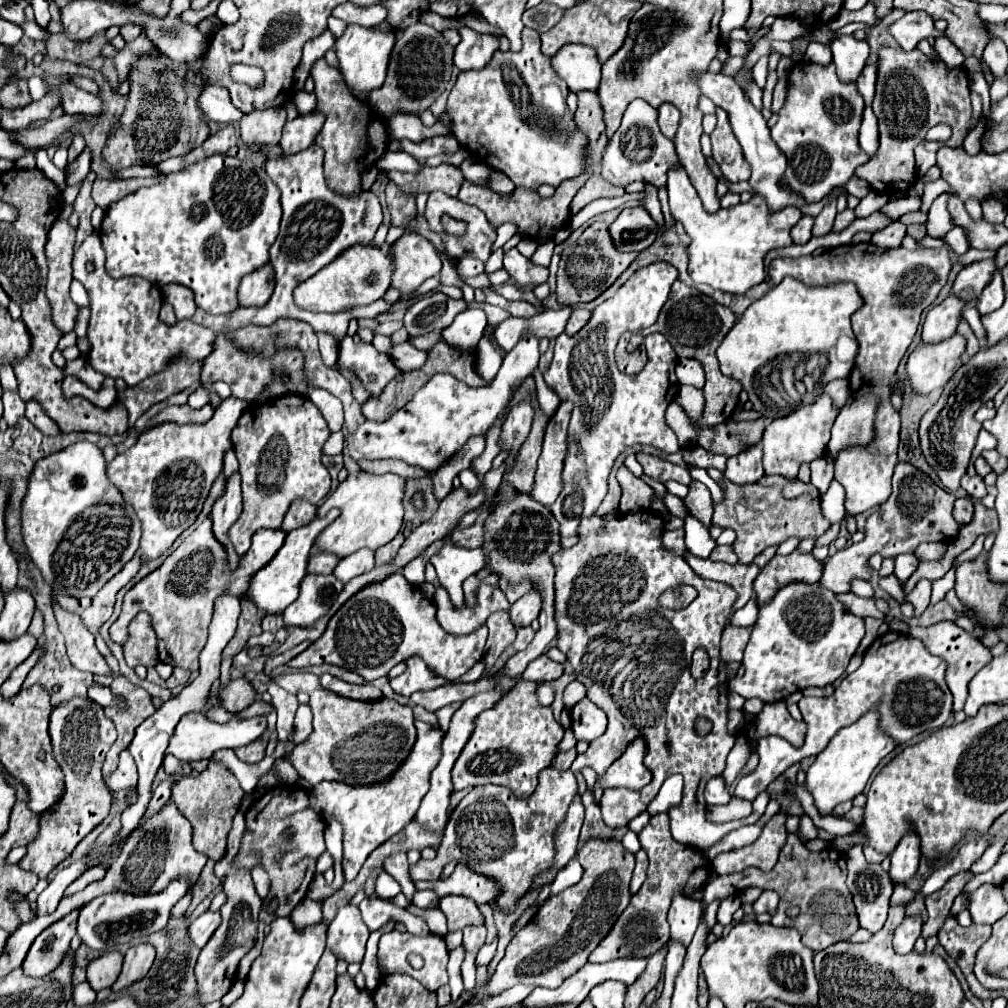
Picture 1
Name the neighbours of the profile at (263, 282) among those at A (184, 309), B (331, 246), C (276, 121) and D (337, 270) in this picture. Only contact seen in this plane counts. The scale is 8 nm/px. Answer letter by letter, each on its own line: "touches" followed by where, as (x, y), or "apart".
A: apart
B: touches (270, 294)
C: apart
D: apart

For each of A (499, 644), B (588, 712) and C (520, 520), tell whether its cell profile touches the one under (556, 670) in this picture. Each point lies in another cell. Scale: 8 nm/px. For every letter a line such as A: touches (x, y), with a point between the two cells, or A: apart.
A: apart
B: apart
C: touches (528, 664)

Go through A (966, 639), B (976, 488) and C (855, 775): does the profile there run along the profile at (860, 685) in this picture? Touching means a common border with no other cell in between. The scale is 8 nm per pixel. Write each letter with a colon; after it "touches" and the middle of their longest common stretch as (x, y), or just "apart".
A: touches (924, 646)
B: apart
C: touches (855, 721)

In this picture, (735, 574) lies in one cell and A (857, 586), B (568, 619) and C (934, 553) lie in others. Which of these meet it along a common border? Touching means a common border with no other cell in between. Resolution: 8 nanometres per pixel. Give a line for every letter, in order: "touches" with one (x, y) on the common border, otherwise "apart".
A: apart
B: touches (712, 579)
C: apart

